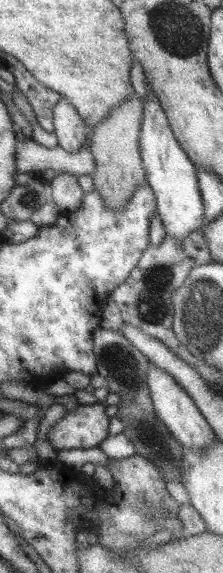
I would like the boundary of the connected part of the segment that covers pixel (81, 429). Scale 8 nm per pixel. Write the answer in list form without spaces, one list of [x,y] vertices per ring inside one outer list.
[[[102,403],[79,404],[78,409],[68,411],[62,420],[50,427],[48,440],[54,450],[92,448],[108,437],[110,417]]]

